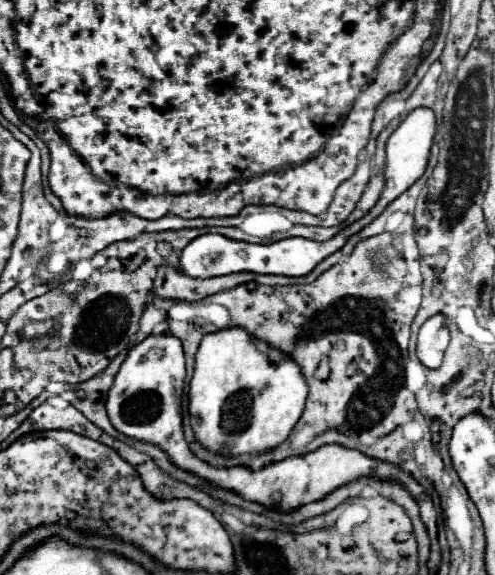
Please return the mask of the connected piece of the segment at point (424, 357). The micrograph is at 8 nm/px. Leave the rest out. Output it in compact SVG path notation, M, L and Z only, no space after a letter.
M442 315L428 319L419 330L416 354L421 363L437 369L443 361L444 351L450 341L450 332Z

